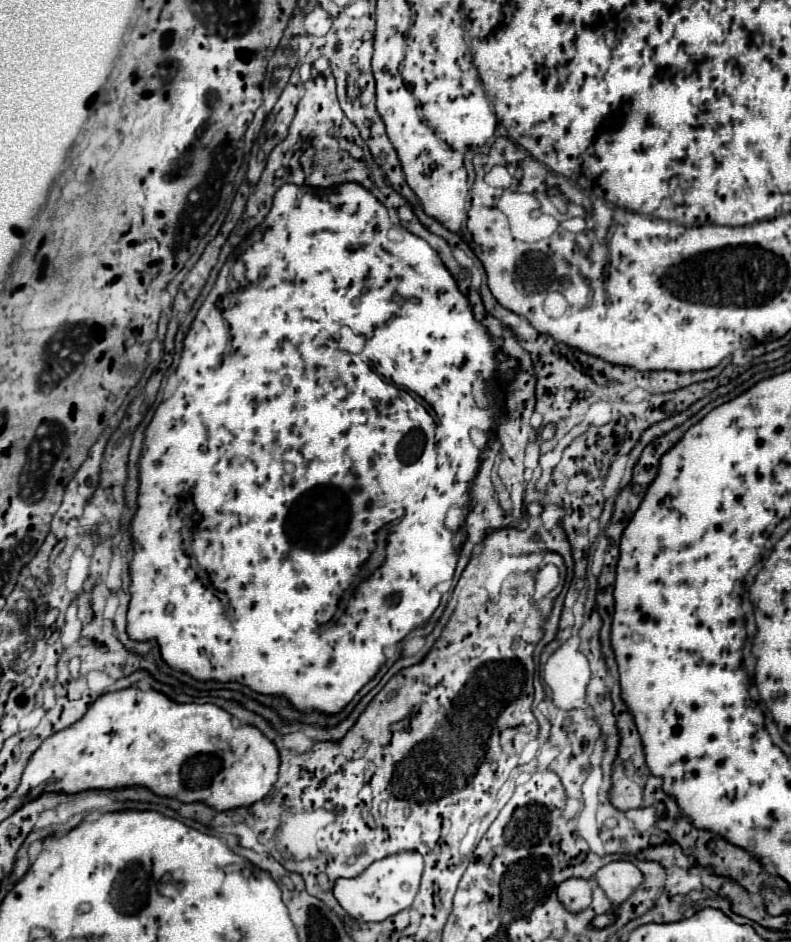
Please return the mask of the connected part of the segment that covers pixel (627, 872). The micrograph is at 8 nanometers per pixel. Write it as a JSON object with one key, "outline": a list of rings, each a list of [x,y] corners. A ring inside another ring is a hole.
{"outline":[[[619,860],[619,862],[611,862],[611,864],[603,866],[597,872],[595,880],[603,888],[603,892],[611,900],[611,904],[619,906],[639,888],[639,884],[643,882],[643,876],[635,868],[635,864],[631,864],[627,860]]]}

